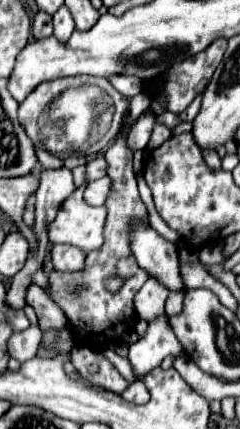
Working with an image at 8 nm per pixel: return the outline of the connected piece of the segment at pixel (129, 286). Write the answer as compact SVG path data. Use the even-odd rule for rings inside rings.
M126 114L126 120L122 122L120 134L114 138L114 144L106 150L106 162L108 162L108 176L112 180L112 192L106 200L108 218L104 226L104 246L96 252L86 254L86 270L76 274L62 274L52 272L50 284L52 284L52 298L54 302L66 312L76 332L84 332L84 342L88 346L98 346L106 338L122 338L124 332L128 332L134 324L134 296L138 288L148 280L148 274L138 268L138 262L134 260L134 254L130 252L130 220L142 220L142 224L150 226L148 220L148 208L142 202L136 186L136 178L132 172L132 150L126 144L130 118ZM112 274L120 274L126 278L124 288L118 294L112 294L106 290L104 280Z

